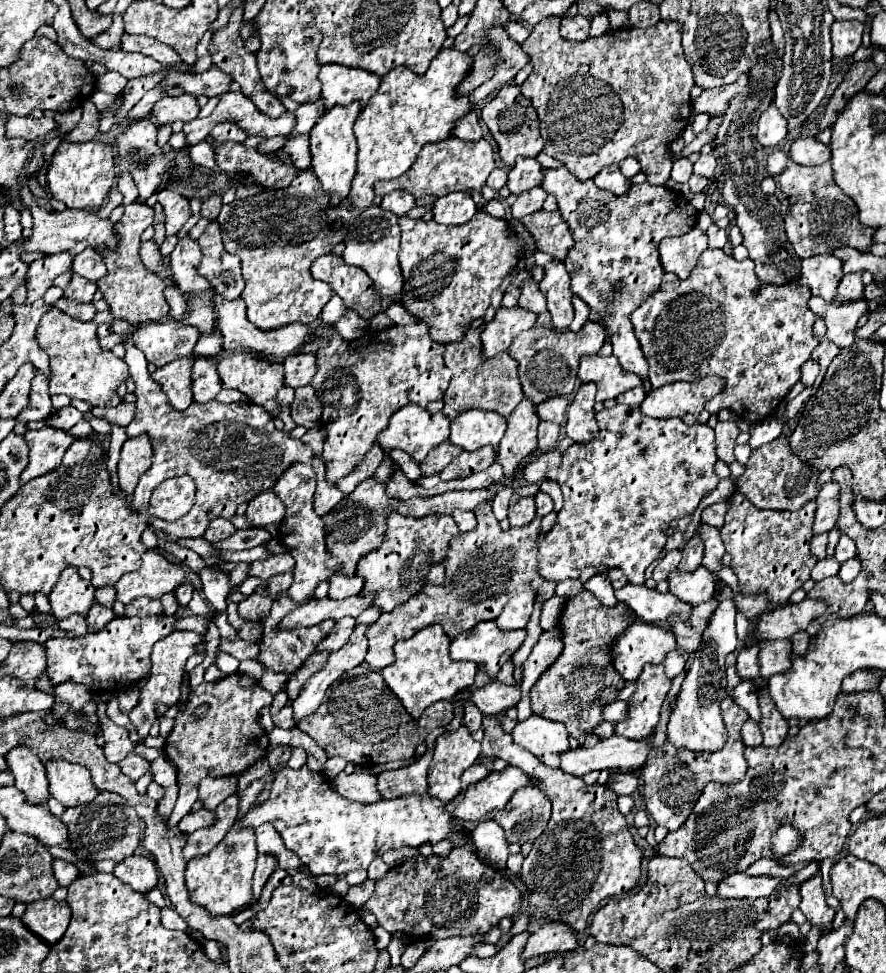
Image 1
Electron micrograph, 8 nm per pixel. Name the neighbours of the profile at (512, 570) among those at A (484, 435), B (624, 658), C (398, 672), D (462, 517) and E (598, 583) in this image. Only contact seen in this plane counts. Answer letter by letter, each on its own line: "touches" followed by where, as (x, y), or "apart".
A: apart
B: apart
C: touches (411, 637)
D: touches (474, 526)
E: apart

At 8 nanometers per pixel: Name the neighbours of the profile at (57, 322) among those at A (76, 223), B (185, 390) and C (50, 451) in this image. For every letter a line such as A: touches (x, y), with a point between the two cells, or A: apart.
A: apart
B: apart
C: apart

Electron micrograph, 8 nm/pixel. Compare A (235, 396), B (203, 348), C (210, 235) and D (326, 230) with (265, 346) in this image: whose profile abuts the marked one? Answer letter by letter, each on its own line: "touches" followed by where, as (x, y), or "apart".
A: apart
B: touches (220, 341)
C: touches (226, 297)
D: touches (272, 328)

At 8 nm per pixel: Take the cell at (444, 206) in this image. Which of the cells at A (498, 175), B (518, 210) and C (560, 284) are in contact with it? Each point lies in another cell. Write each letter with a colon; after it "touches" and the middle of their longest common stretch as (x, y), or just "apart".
A: apart
B: apart
C: apart

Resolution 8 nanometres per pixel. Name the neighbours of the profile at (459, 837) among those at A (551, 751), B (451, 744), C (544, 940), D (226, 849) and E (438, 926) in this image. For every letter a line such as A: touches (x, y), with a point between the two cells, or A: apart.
A: apart
B: touches (437, 798)
C: apart
D: touches (245, 825)
E: touches (466, 850)

